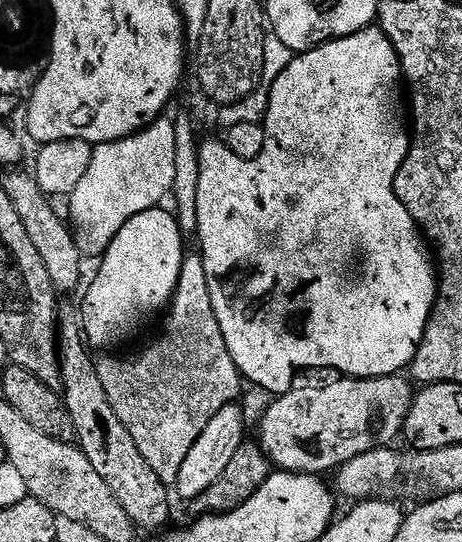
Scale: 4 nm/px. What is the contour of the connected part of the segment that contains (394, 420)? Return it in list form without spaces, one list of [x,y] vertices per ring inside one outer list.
[[[396,375],[394,377],[345,377],[340,376],[339,381],[331,381],[328,385],[323,385],[320,389],[299,389],[300,387],[292,388],[291,392],[276,396],[275,401],[267,409],[267,414],[263,417],[263,422],[259,425],[258,444],[262,445],[264,454],[269,458],[272,466],[276,470],[284,473],[310,473],[312,475],[327,475],[332,471],[338,470],[340,465],[349,463],[353,459],[357,459],[357,455],[365,455],[374,449],[381,449],[392,444],[391,441],[396,436],[397,438],[403,432],[403,424],[409,415],[409,407],[413,396],[412,382],[406,376]]]

